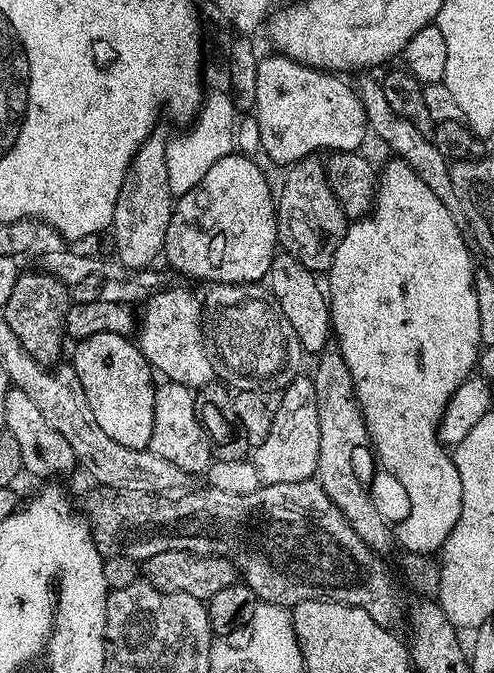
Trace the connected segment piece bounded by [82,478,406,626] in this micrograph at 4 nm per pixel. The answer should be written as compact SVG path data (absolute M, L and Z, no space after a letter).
M319 480L264 484L254 490L254 494L225 494L207 486L201 488L201 492L188 490L173 498L168 494L96 486L85 498L82 512L100 555L105 558L125 556L143 562L154 558L154 554L166 554L166 550L182 550L195 556L217 556L229 560L243 583L254 590L257 601L265 604L295 606L307 600L329 600L364 608L374 622L385 626L396 626L399 620L401 623L406 608L400 605L400 592L385 557L372 551L362 538L358 538L356 529L346 522L338 506L330 502Z

